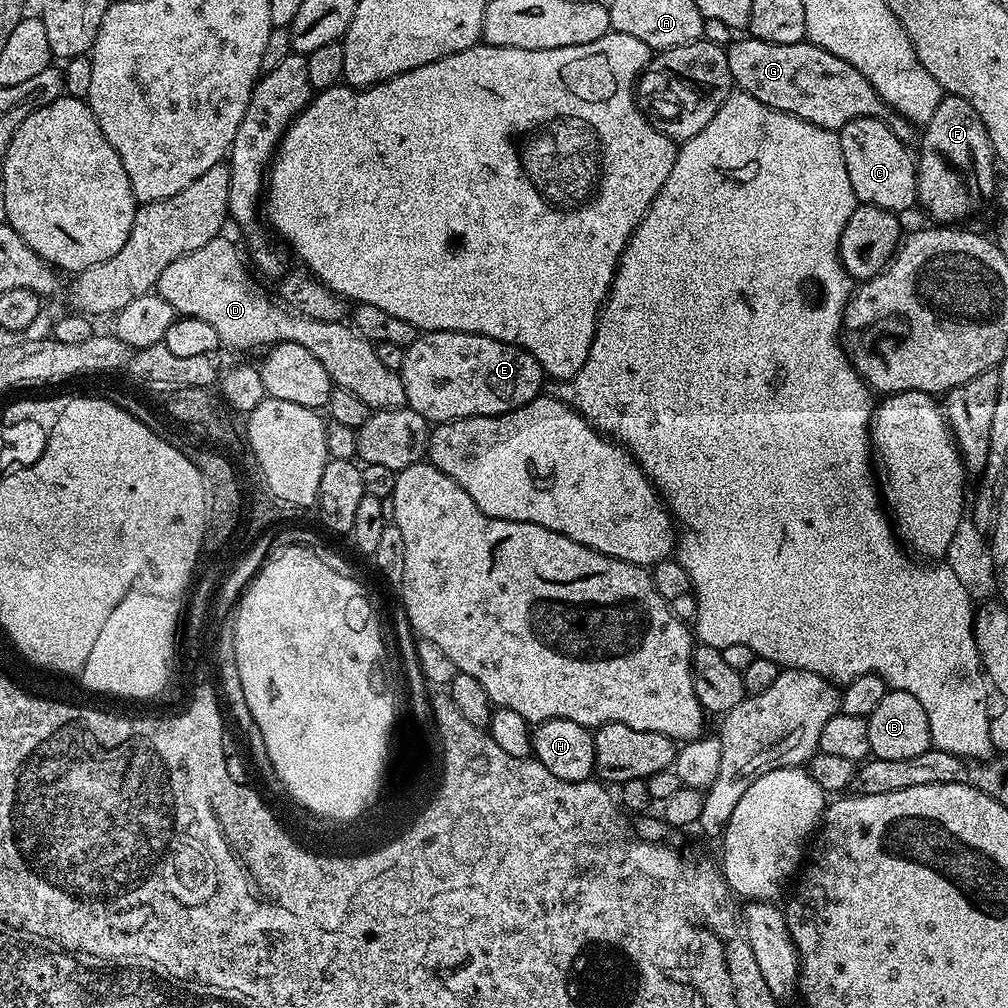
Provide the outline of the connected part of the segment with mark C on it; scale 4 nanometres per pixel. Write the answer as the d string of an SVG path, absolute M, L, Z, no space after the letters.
M879 116L854 118L838 131L846 174L859 203L897 214L916 204L916 161L913 153L908 153L909 145L896 137L887 122Z

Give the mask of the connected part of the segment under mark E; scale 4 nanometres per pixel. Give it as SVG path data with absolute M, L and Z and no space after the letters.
M426 332L417 335L414 343L404 349L399 373L406 390L407 407L422 414L422 418L433 425L471 416L501 416L541 395L543 388L540 387L546 381L544 369L526 350L473 332Z

